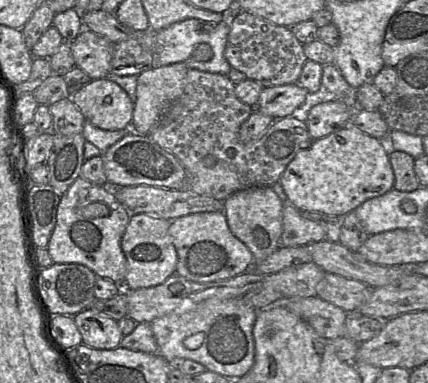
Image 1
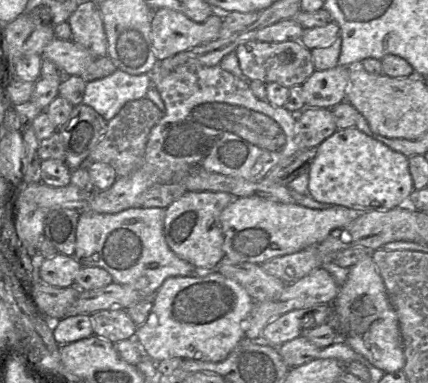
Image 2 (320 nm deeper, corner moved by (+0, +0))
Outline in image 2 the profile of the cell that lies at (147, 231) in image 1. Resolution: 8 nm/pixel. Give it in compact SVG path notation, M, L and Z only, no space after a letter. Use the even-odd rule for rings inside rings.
M187 192L179 200L165 209L163 233L169 248L182 260L194 266L197 272L216 270L224 258L223 233L220 224L220 214L235 197L226 192Z

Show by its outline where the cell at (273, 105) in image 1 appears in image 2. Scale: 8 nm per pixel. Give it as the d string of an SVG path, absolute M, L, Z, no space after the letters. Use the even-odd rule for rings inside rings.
M340 66L315 70L302 84L307 107L333 108L346 100L346 87L353 67Z

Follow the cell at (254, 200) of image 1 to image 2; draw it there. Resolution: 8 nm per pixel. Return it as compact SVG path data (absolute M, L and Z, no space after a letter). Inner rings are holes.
M217 270L197 272L191 276L167 278L152 297L152 309L146 321L137 326L135 337L145 355L155 363L171 358L222 362L245 338L244 321L250 315L255 301L236 281Z

